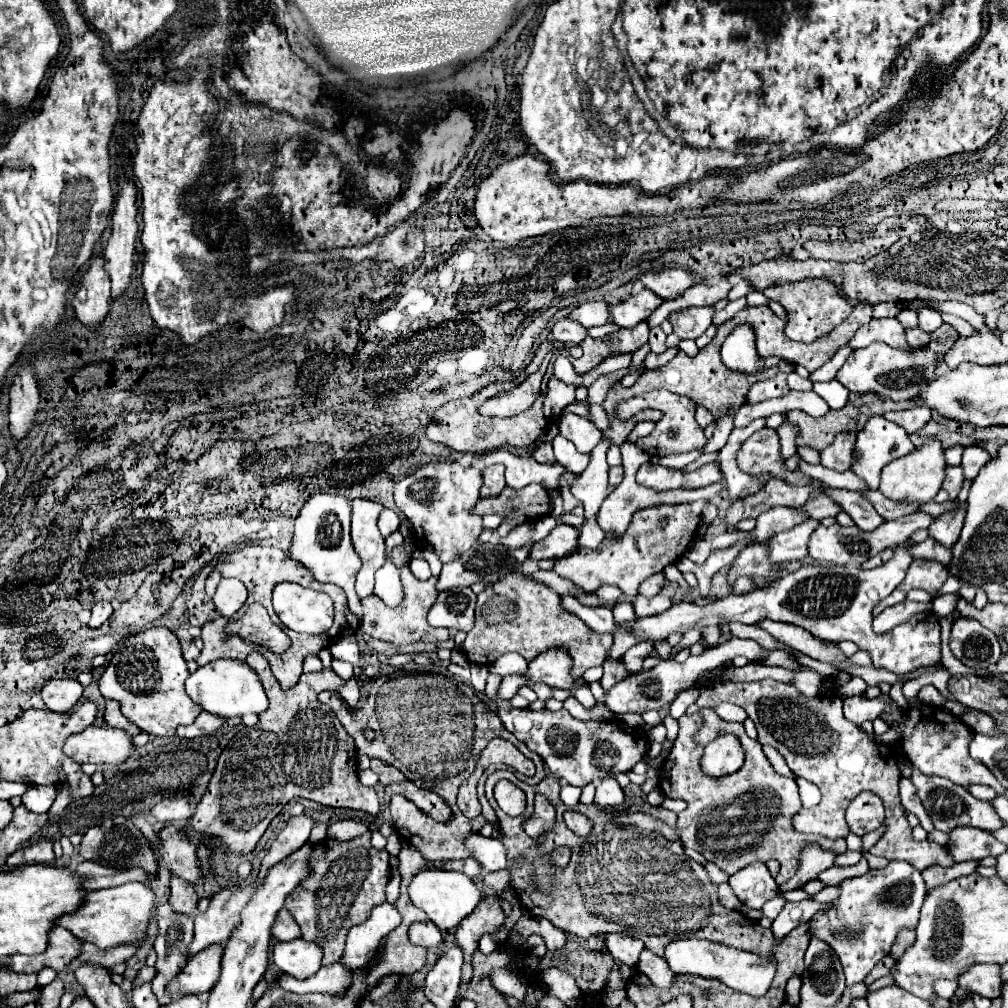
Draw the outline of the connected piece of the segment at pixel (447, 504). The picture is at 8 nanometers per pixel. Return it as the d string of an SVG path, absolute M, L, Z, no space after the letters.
M438 460L420 466L414 474L396 482L394 500L398 510L408 516L414 528L420 528L420 536L416 536L416 540L420 544L426 542L430 550L436 550L442 562L448 562L478 542L478 536L482 532L482 516L472 514L472 508L480 500L480 488L482 472L478 468L466 468L450 460Z

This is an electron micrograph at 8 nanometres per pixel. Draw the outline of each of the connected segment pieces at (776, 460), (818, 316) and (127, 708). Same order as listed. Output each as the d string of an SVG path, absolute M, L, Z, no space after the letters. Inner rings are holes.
M762 428L760 432L756 432L752 438L748 438L738 454L736 454L736 462L738 468L746 474L772 474L774 478L784 478L790 484L812 484L816 488L816 480L812 482L806 474L802 472L788 472L784 468L784 460L780 458L780 442L778 442L778 434L776 430L770 428Z
M822 278L764 288L764 294L788 310L790 320L786 324L786 336L790 340L798 340L798 342L814 342L816 338L830 334L840 322L844 322L848 318L848 312L852 310L852 304L848 304L848 300L838 296L835 284L822 280Z
M148 628L124 638L122 646L112 654L102 678L98 680L104 698L118 700L122 714L150 736L174 736L182 724L192 724L202 708L190 700L184 690L188 666L180 650L176 634L168 628Z

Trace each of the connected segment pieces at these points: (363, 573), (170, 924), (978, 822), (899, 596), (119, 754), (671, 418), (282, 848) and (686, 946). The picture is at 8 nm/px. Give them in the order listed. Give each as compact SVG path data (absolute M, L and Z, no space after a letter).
M352 500L352 542L354 550L362 560L362 566L356 574L356 592L360 598L366 598L374 590L374 572L384 564L384 538L378 532L376 520L382 512L382 506L370 500Z
M169 903L160 905L157 914L158 936L154 942L154 950L158 954L158 974L152 980L152 992L156 994L160 1004L170 1004L172 996L168 996L164 988L168 984L168 976L174 976L188 960L184 952L192 942L194 918L172 911Z
M913 767L912 778L910 780L912 780L912 784L916 788L916 794L922 800L926 812L930 814L932 824L934 824L936 830L950 832L952 828L958 828L958 826L974 826L974 828L980 828L980 830L986 830L986 832L994 832L994 830L1004 826L1004 822L996 816L996 812L994 812L990 802L972 798L970 792L966 792L962 786L952 784L946 778L926 776L926 774L922 774L920 770L916 770Z
M914 560L914 564L908 568L906 572L906 578L904 582L896 588L896 592L892 592L892 596L888 596L886 600L882 600L878 606L876 606L876 612L874 614L880 614L886 606L892 606L892 604L898 604L902 600L906 600L908 592L910 590L926 590L930 596L936 596L936 592L944 586L946 578L950 574L946 572L946 568L938 562L926 562L926 560Z
M88 726L82 732L68 736L62 750L66 756L78 760L80 764L120 764L132 752L132 738L118 728Z
M666 412L650 436L636 440L638 448L642 448L652 456L666 456L674 452L696 450L696 448L702 448L704 442L706 442L706 436L698 426L696 418L678 416L678 412Z
M300 814L300 816L294 816L286 822L286 826L282 828L282 832L276 836L276 840L272 842L268 854L264 856L262 864L260 864L258 881L261 882L266 876L266 870L276 862L284 860L284 856L290 856L292 850L300 848L308 836L310 836L310 830L314 826L314 818L310 814Z
M686 938L676 940L666 946L664 954L670 968L678 974L692 974L702 978L714 978L726 984L728 988L734 988L738 992L750 994L750 996L764 996L774 980L774 974L778 970L778 960L774 956L744 956L744 950L736 950L718 942L700 940L700 938Z

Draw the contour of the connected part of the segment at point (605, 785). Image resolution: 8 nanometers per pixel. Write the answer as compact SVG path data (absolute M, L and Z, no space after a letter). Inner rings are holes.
M606 776L600 780L600 784L596 786L596 798L594 804L596 806L620 806L624 802L624 790L620 788L620 784L616 782L614 776Z

